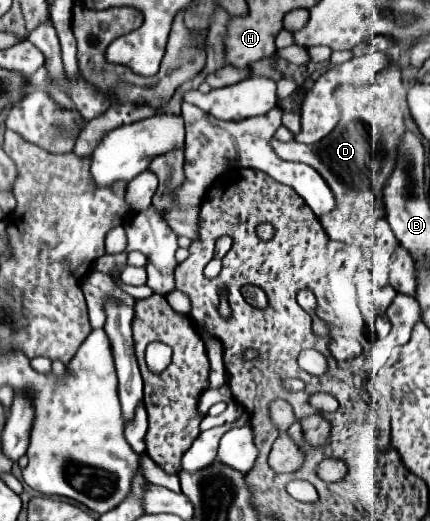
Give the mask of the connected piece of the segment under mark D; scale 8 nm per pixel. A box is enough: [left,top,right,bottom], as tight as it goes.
[271,68,407,244]

